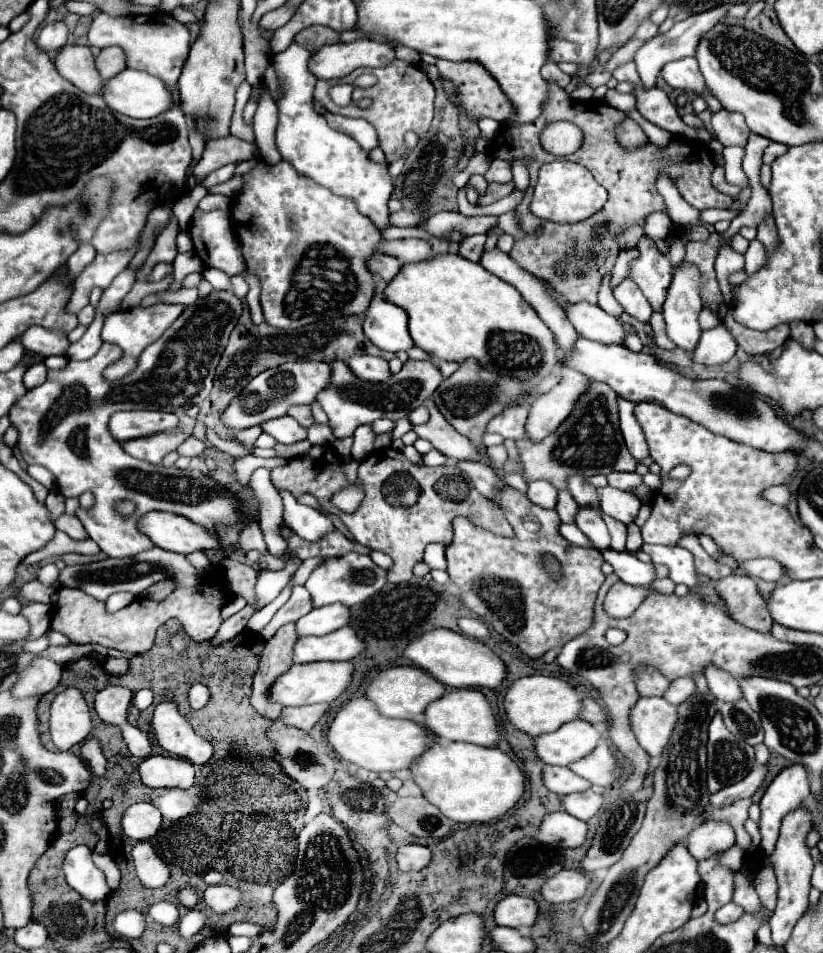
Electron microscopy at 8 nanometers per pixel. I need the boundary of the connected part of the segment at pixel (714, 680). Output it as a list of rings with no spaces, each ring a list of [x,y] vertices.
[[[708,665],[704,671],[704,677],[708,679],[708,687],[716,699],[722,701],[738,701],[742,699],[740,685],[730,673],[722,673],[722,669],[714,669],[714,665]]]

